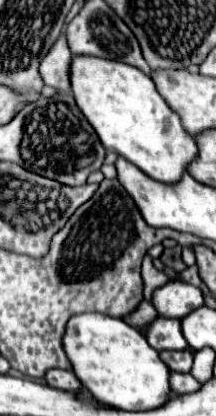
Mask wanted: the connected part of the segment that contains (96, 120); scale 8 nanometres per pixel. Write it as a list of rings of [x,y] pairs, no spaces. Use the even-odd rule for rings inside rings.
[[[73,56],[69,82],[73,98],[95,128],[101,144],[117,152],[159,182],[177,182],[187,164],[197,156],[197,144],[181,126],[179,116],[167,106],[153,80],[135,66],[103,58]]]

